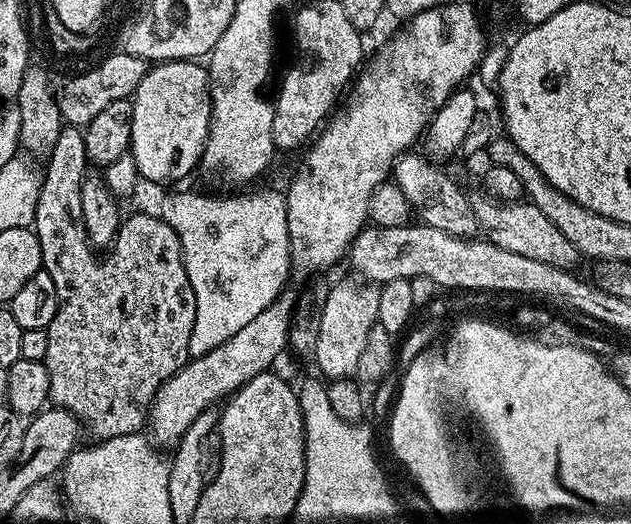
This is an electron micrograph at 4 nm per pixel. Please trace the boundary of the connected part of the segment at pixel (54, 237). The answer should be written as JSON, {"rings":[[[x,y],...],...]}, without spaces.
{"rings":[[[66,125],[60,131],[56,139],[56,147],[45,158],[46,174],[41,174],[38,186],[38,202],[36,203],[36,215],[32,226],[34,234],[40,239],[40,255],[42,256],[42,269],[48,275],[52,275],[52,283],[56,283],[56,295],[58,296],[58,310],[52,318],[52,323],[45,329],[48,335],[48,355],[46,356],[46,370],[48,371],[48,383],[50,384],[50,401],[57,408],[67,409],[68,412],[78,418],[81,428],[91,433],[95,442],[107,441],[116,435],[128,435],[137,433],[147,424],[150,416],[150,408],[154,406],[154,396],[160,391],[160,387],[176,371],[180,371],[186,362],[190,360],[190,340],[192,339],[192,327],[196,319],[196,295],[192,291],[192,283],[188,279],[188,271],[184,267],[180,239],[172,227],[163,221],[161,216],[150,213],[134,213],[123,220],[122,226],[118,228],[118,234],[113,245],[109,246],[107,255],[103,261],[97,261],[96,250],[86,238],[82,212],[80,211],[80,183],[84,179],[88,168],[88,158],[84,147],[84,132],[79,126]]]}

